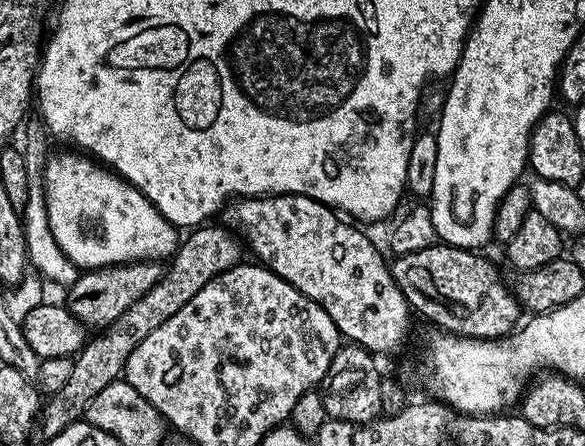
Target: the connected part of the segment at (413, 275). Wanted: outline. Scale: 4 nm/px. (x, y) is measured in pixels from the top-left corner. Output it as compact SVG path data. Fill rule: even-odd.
M435 243L426 247L425 250L397 256L391 262L390 268L392 278L398 283L409 306L415 312L417 309L426 320L433 321L437 330L455 333L458 337L503 339L517 328L521 320L522 306L506 281L500 278L499 271L486 258L480 256L484 255L477 255L470 249L459 249L453 245Z

